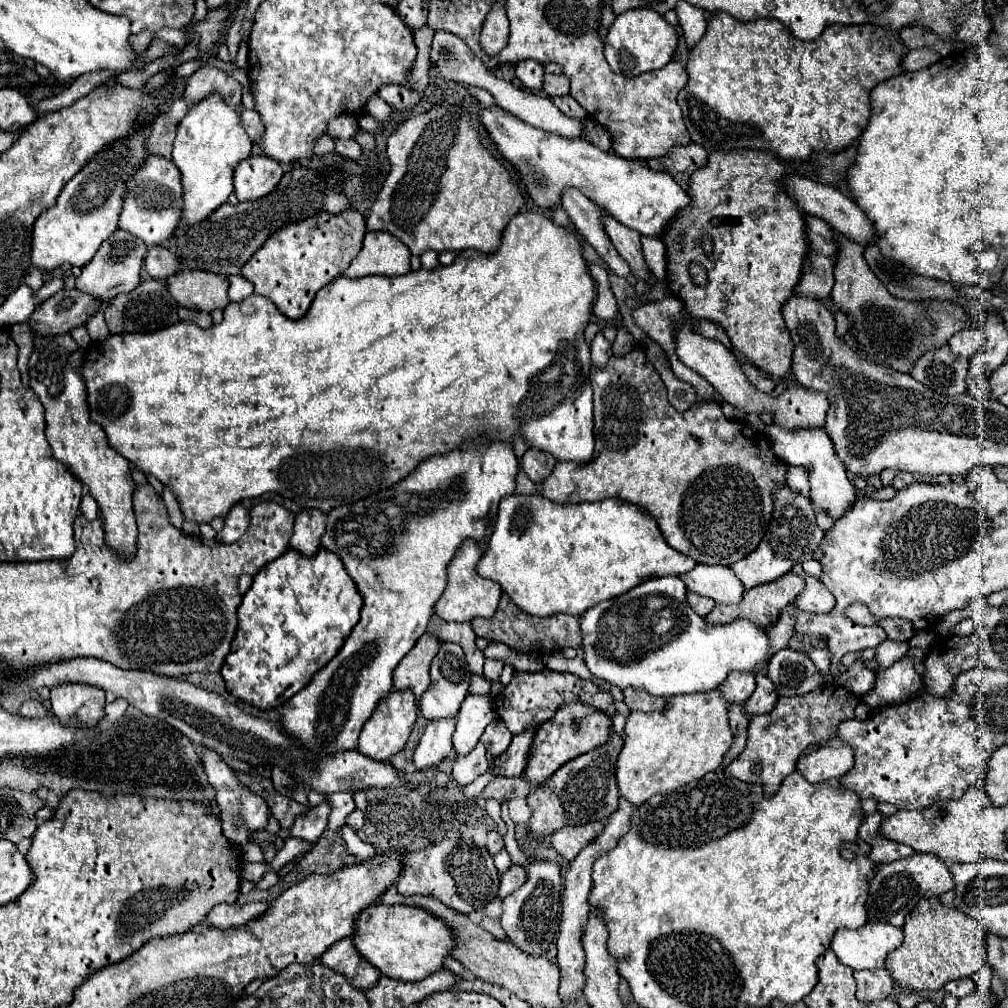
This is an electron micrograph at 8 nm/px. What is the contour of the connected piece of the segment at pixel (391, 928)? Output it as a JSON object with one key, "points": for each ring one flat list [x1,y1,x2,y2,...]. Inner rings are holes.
{"points":[[372,904,358,914,354,922,352,942,366,962,376,966,388,978,396,978,402,982,424,980,426,976,442,968,444,956,448,956,454,946,448,926,426,910,414,906,384,904]]}

